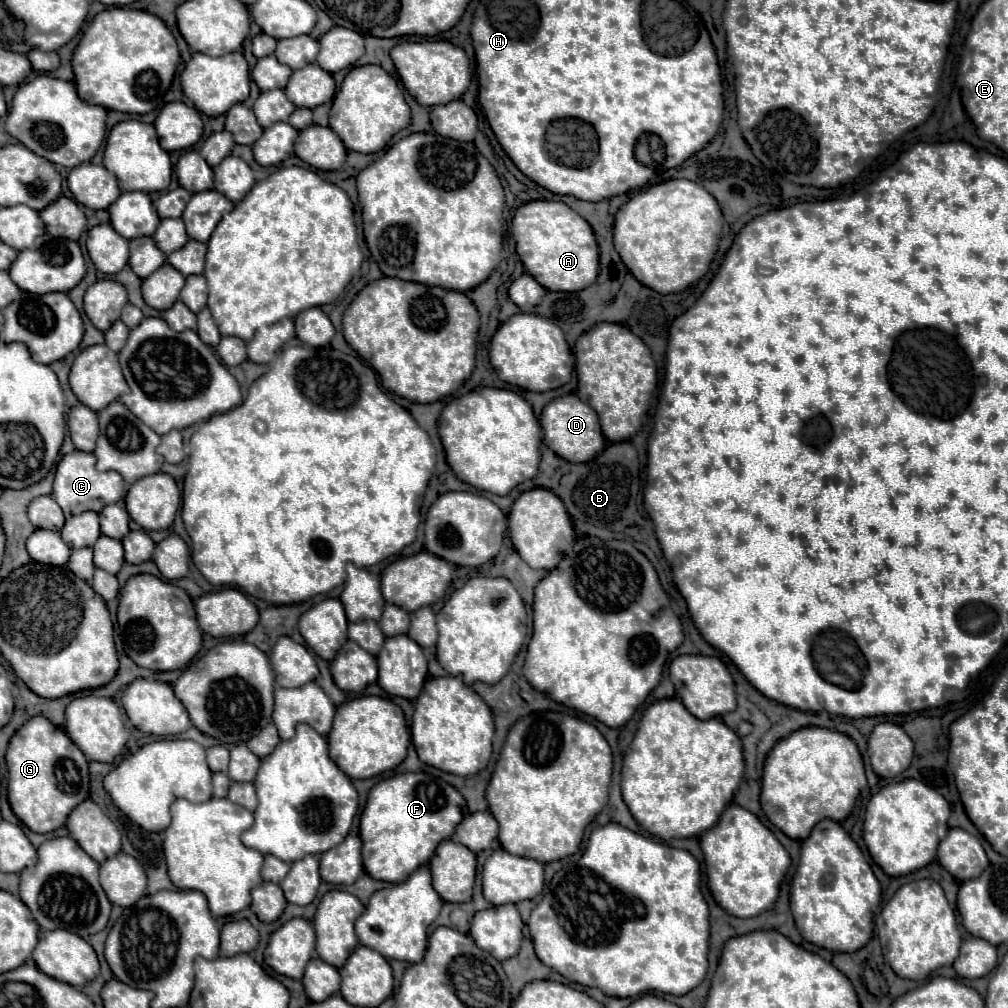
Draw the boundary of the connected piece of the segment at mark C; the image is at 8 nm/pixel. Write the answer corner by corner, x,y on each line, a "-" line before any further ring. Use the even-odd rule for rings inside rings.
72,452
66,454
58,466
54,476
54,500
60,504
64,514
82,514
82,512
100,512
108,504
116,504
126,494
124,480
118,472
98,472
96,470
96,456
88,452

